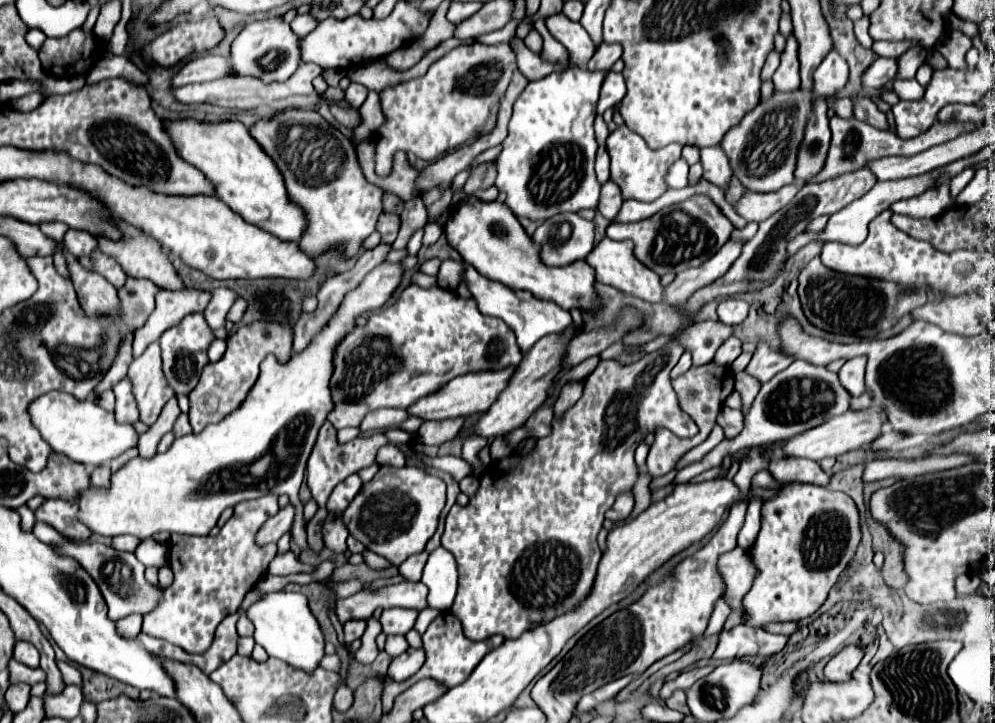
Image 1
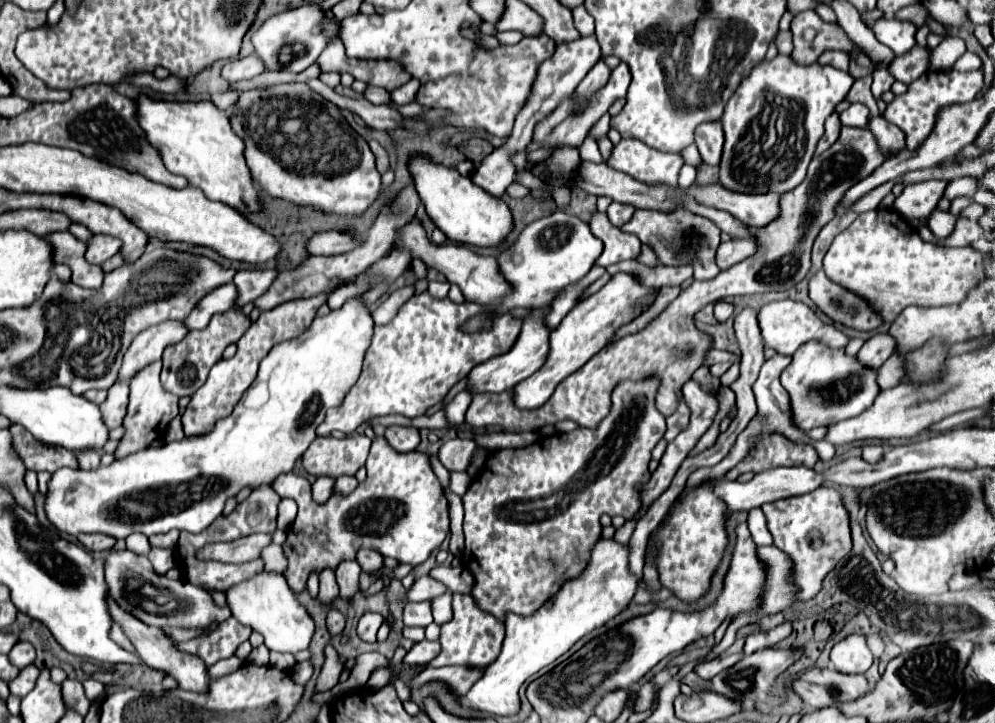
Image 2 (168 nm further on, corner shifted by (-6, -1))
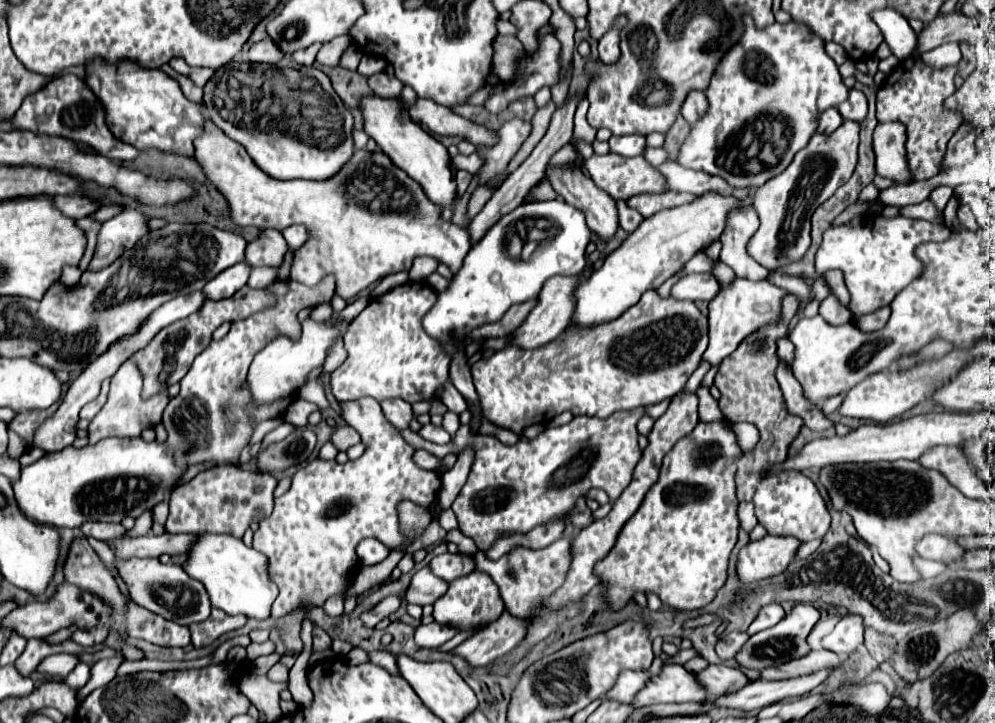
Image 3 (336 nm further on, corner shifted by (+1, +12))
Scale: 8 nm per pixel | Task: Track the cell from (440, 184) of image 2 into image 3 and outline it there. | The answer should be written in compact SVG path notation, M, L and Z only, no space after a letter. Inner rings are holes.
M363 96L359 100L359 110L363 114L363 130L369 138L377 142L377 146L391 158L391 162L405 170L413 180L417 180L431 202L439 206L453 206L457 200L455 194L455 168L449 168L447 148L437 142L429 132L425 132L417 122L407 118L407 110L399 110L395 100L379 98L379 96Z

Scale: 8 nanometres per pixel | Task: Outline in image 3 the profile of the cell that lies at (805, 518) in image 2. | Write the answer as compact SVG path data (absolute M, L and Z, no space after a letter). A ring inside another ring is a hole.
M783 470L783 474L771 474L771 478L763 478L757 486L753 504L759 524L769 534L795 536L801 542L809 542L815 538L823 538L831 524L831 516L815 484L797 470Z

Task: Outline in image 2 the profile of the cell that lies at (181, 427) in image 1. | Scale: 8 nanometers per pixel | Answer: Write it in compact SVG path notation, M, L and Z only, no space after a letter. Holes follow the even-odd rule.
M180 415L178 419L174 419L170 425L168 425L168 431L166 431L166 441L178 441L184 437L184 429L182 429L182 421L180 421Z

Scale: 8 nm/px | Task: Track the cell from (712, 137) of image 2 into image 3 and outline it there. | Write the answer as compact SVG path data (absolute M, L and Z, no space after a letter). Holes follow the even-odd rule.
M693 90L693 94L687 94L683 106L681 106L681 114L689 124L695 124L703 114L707 112L707 98L701 90Z

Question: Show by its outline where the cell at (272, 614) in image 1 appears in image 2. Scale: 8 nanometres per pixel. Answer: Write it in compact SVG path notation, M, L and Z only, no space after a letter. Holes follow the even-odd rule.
M260 573L248 581L242 581L226 591L228 595L228 607L232 609L232 615L244 623L250 625L254 631L262 633L264 645L270 651L278 653L292 653L308 649L312 643L316 625L304 605L298 601L298 597L290 591L286 579L278 573Z

